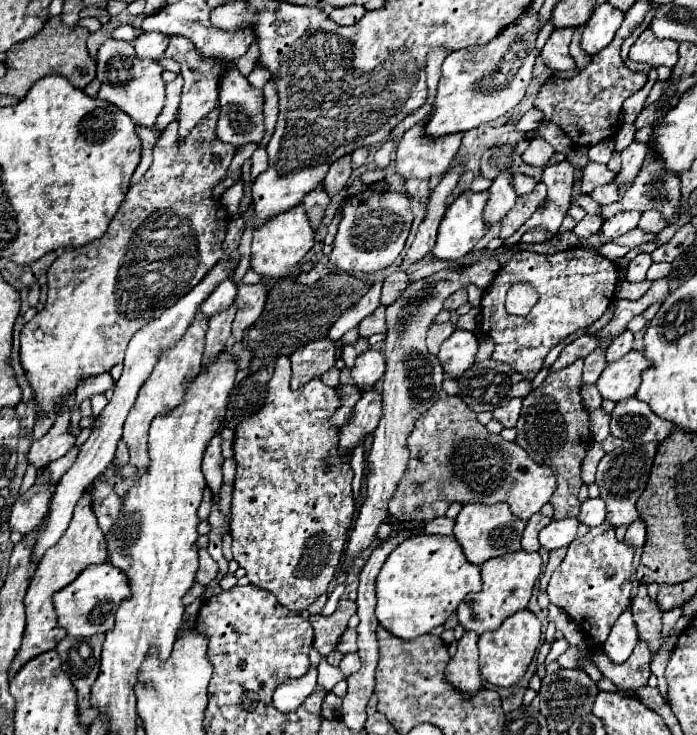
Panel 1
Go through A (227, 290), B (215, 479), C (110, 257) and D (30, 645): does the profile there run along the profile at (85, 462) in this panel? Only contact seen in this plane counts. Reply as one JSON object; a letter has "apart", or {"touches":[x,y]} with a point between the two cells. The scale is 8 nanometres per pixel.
{"A":{"touches":[212,290]},"B":"apart","C":{"touches":[167,307]},"D":{"touches":[65,529]}}

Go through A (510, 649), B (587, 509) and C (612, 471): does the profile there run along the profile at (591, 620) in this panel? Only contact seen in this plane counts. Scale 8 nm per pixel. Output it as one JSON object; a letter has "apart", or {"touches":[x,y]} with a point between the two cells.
{"A":"apart","B":{"touches":[597,525]},"C":{"touches":[610,524]}}

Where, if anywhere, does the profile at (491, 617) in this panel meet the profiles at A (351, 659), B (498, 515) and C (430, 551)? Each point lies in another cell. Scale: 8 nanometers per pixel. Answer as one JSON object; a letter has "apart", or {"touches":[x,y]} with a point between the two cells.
{"A":"apart","B":{"touches":[500,555]},"C":{"touches":[472,592]}}

